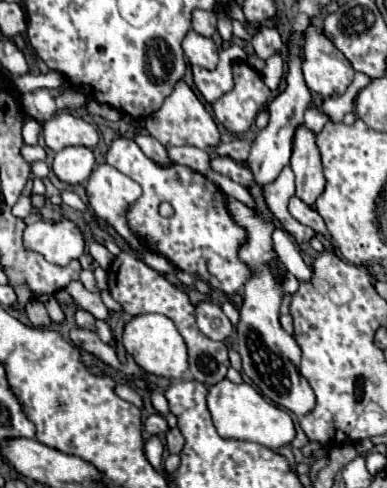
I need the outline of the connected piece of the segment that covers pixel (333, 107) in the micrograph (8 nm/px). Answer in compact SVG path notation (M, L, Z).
M358 72L358 74L354 76L354 82L348 86L348 90L346 90L342 96L332 96L332 98L326 98L326 100L322 102L322 110L324 110L326 114L330 114L330 118L332 118L334 122L340 122L340 120L344 118L344 114L348 114L348 112L354 110L354 100L356 100L358 92L360 92L364 86L368 86L368 84L370 84L370 78Z

